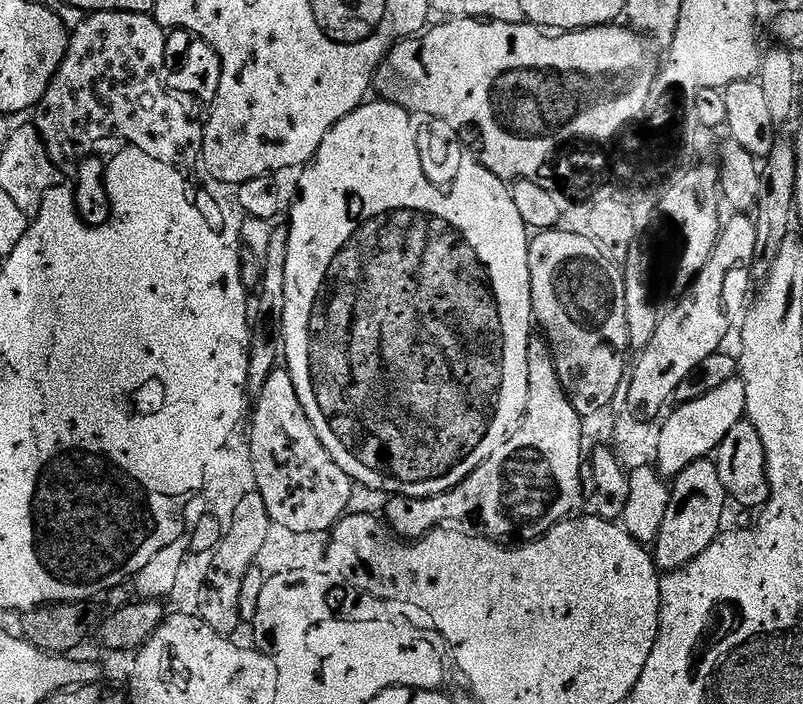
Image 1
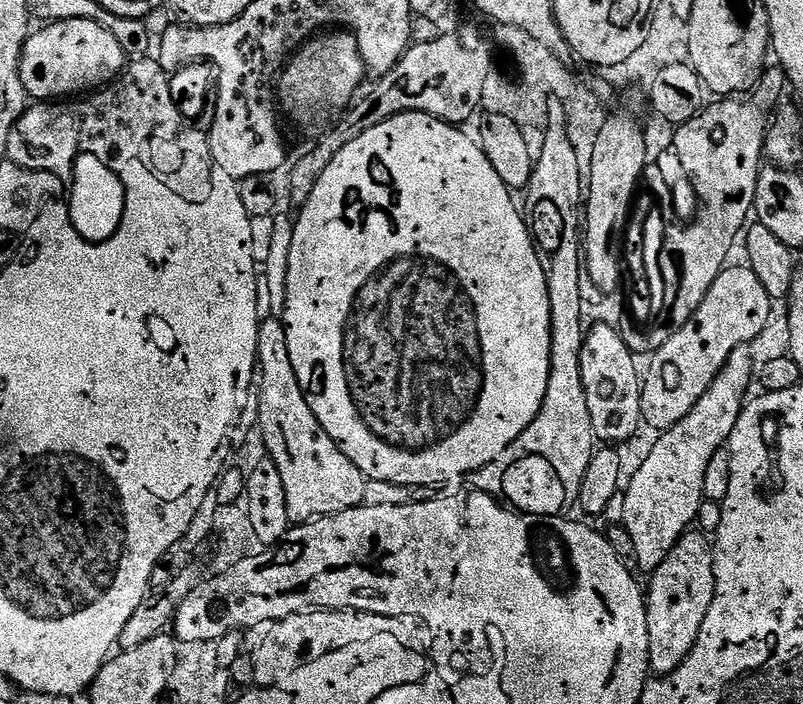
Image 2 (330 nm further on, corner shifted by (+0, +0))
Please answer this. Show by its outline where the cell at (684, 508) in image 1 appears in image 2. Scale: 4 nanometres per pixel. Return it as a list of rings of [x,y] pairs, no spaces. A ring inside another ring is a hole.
[[[689,530],[681,536],[670,554],[666,554],[662,566],[658,566],[655,572],[651,573],[649,580],[652,581],[646,584],[650,630],[648,666],[660,678],[678,670],[690,650],[694,650],[694,642],[698,642],[702,622],[706,622],[706,614],[710,610],[710,602],[714,602],[714,548],[709,537],[707,540],[702,533],[696,531]]]

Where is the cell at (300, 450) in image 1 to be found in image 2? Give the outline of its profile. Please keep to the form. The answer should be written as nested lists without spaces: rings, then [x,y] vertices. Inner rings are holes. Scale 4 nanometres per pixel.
[[[280,318],[261,320],[258,330],[258,392],[260,388],[260,432],[264,435],[267,455],[278,466],[282,474],[282,486],[286,490],[286,514],[293,525],[307,524],[309,520],[319,520],[321,516],[333,516],[364,504],[366,477],[363,472],[346,458],[346,454],[336,445],[334,438],[322,430],[310,402],[306,402],[298,374],[294,374],[294,362],[290,362],[290,346],[286,346],[286,330]]]

